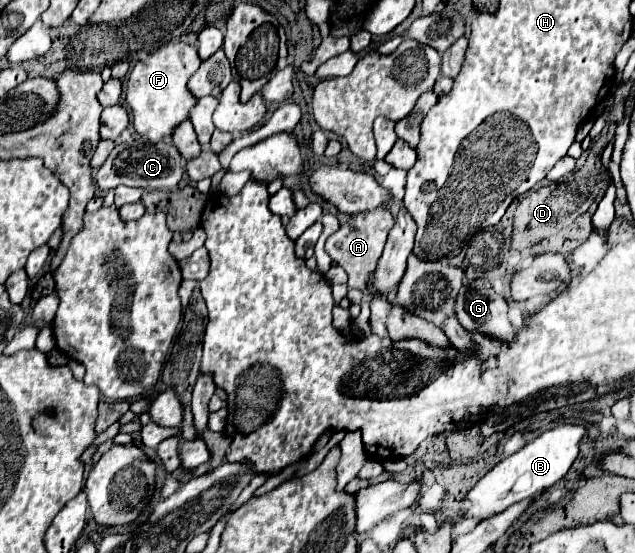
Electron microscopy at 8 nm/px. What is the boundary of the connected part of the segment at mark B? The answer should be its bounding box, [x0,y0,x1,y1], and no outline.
[463,422,587,518]

